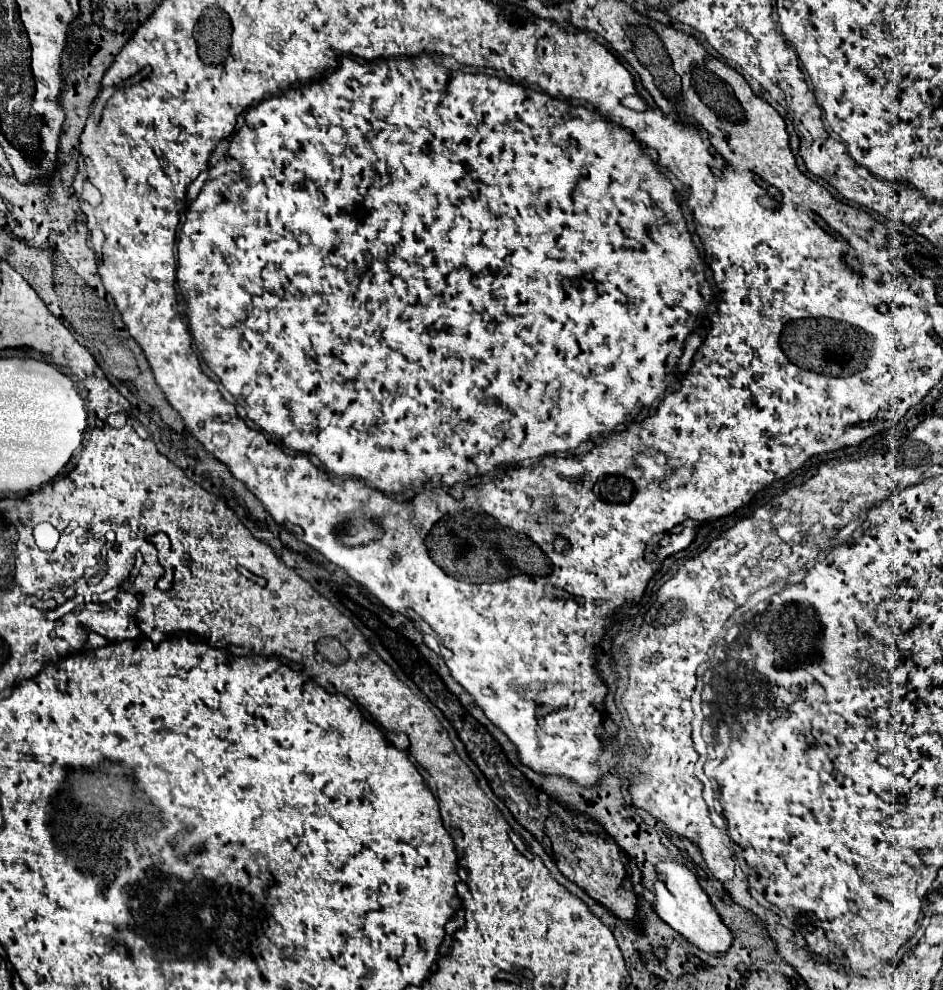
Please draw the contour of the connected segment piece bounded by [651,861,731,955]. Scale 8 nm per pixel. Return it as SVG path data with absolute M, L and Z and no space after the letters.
M659 861L655 871L657 871L657 879L653 883L653 901L651 901L655 913L695 947L715 955L725 953L731 945L731 931L717 915L707 893L699 887L695 873L689 871L679 861Z

